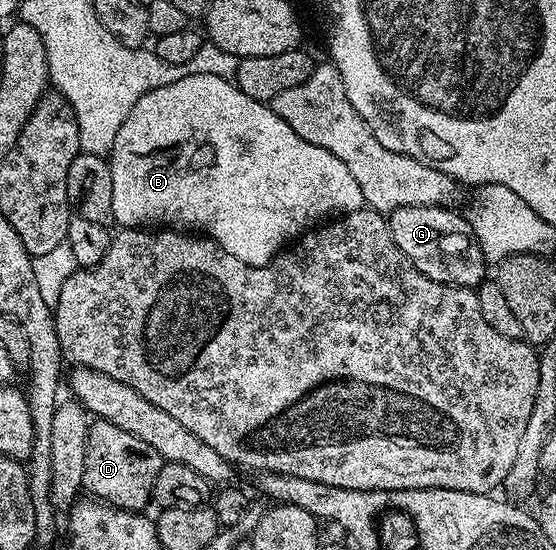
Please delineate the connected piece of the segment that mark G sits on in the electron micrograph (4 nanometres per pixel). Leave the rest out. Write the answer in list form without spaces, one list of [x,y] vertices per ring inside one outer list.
[[[414,205],[391,212],[387,216],[387,221],[398,249],[402,249],[404,256],[426,277],[430,277],[439,283],[448,283],[451,287],[470,287],[473,289],[485,282],[484,267],[486,268],[486,260],[484,254],[472,232],[472,224],[461,212],[459,215],[456,209]]]

